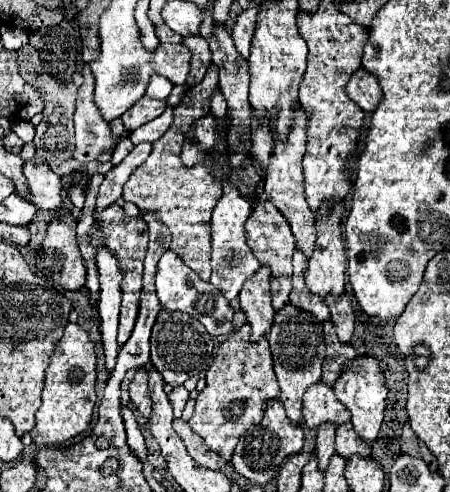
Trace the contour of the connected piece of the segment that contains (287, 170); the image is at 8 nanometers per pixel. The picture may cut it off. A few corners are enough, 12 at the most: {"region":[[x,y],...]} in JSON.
{"region":[[306,112],[274,140],[264,190],[306,256],[316,216],[306,204]]}

